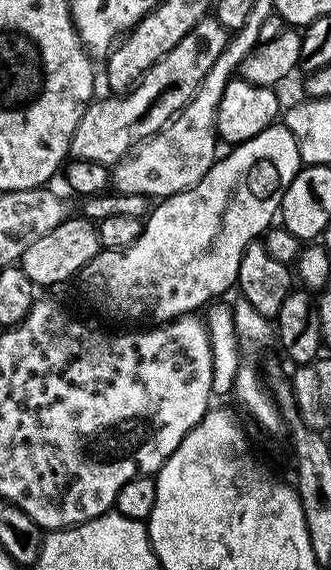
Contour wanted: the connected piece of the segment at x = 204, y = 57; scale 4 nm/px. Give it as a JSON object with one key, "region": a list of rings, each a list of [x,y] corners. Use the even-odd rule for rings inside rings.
{"region":[[[207,16],[172,48],[139,80],[138,85],[126,94],[99,97],[87,106],[80,124],[70,141],[70,154],[80,160],[99,162],[107,168],[125,158],[134,147],[147,142],[153,134],[158,134],[192,100],[196,88],[212,69],[212,64],[219,59],[225,46],[230,42],[231,31],[220,24],[217,17]]]}

